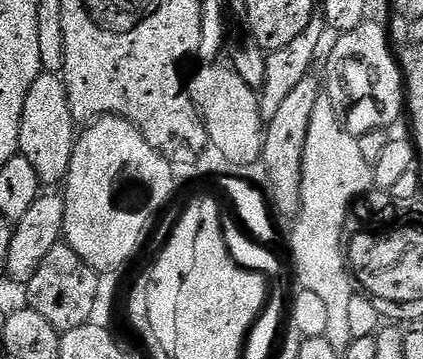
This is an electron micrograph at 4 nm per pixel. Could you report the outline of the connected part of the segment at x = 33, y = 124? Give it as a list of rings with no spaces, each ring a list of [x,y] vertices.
[[[42,73],[35,81],[35,85],[31,85],[31,93],[27,93],[27,101],[23,101],[23,117],[19,125],[17,142],[20,154],[25,155],[27,161],[31,161],[42,185],[64,184],[78,134],[62,76],[57,73]]]

